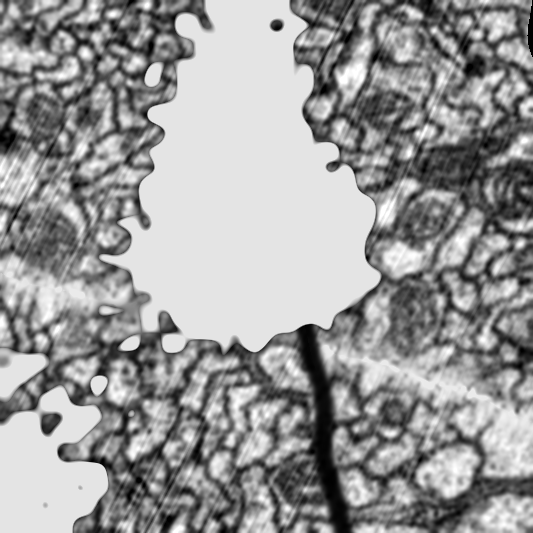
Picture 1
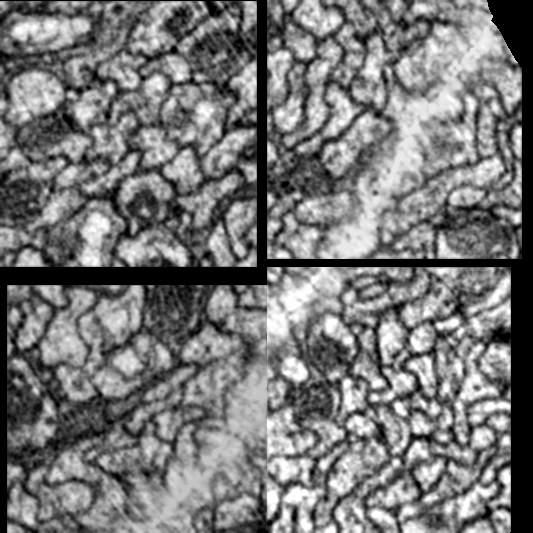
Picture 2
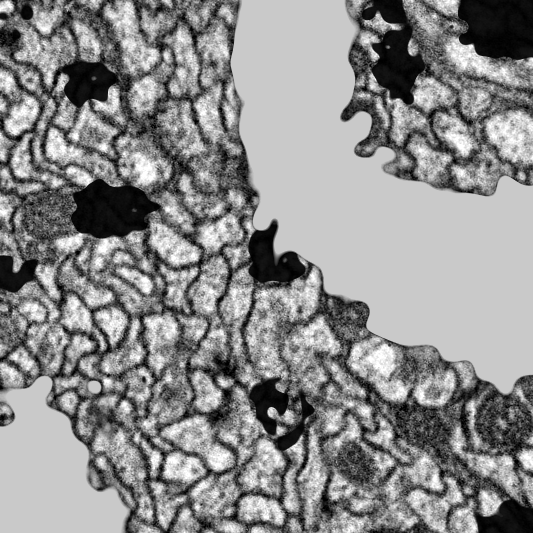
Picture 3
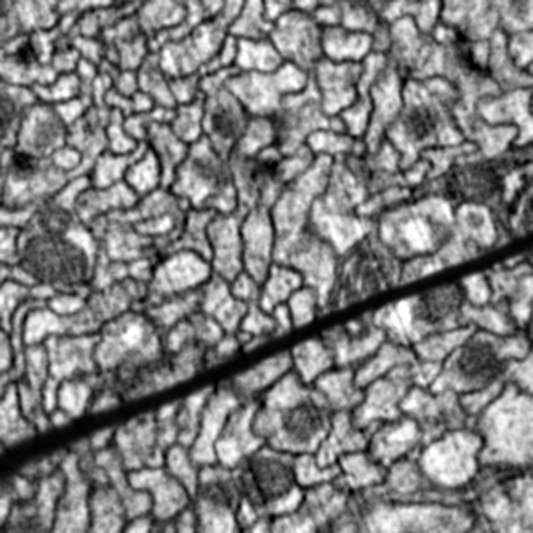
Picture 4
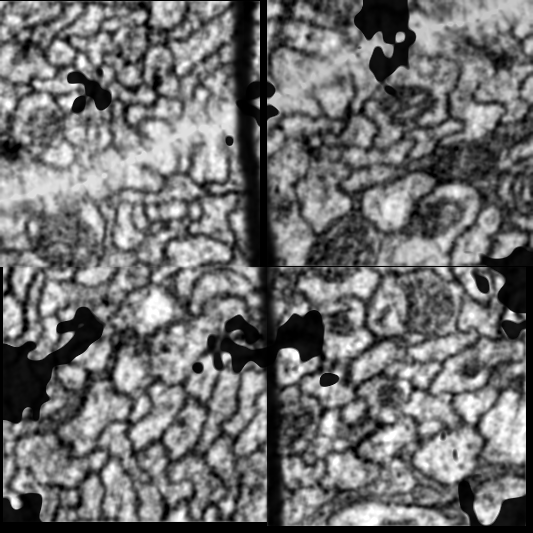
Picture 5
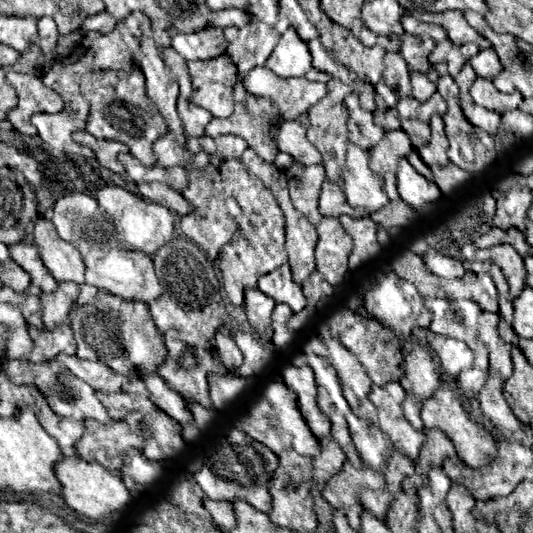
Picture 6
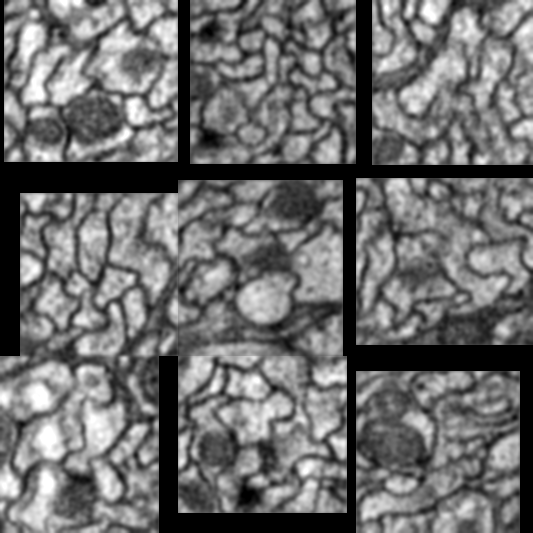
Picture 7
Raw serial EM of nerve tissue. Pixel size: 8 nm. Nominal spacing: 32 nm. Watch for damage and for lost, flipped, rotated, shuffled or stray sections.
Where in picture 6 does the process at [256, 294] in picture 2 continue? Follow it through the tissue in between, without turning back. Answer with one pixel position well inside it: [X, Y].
[278, 285]

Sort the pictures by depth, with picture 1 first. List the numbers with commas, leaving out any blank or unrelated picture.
1, 5, 6, 3, 4, 7, 2

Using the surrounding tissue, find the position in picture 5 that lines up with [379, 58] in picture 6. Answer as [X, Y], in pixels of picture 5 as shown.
[172, 51]

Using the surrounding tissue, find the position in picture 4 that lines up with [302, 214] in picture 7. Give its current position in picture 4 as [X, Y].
[485, 375]

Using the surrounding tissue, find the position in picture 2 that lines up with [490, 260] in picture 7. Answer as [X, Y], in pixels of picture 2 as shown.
[69, 496]

